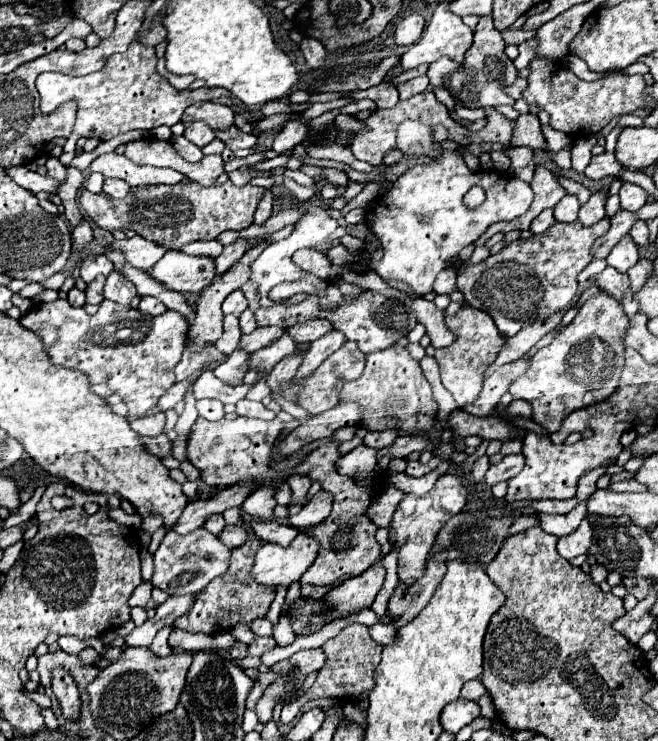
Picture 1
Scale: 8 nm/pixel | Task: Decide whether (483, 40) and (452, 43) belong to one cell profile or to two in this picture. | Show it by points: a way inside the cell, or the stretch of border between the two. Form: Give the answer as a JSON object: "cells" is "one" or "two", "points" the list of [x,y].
{"cells":"two","points":[[430,65],[442,57],[449,57],[457,64],[462,64],[465,54],[473,45],[474,30]]}

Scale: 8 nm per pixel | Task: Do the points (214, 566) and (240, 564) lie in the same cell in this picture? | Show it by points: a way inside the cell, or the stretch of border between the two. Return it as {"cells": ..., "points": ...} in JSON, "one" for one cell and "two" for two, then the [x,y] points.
{"cells":"two","points":[[194,595],[201,592],[203,588],[206,588],[207,584],[210,584],[214,579],[225,575],[225,572],[229,569],[232,549]]}

